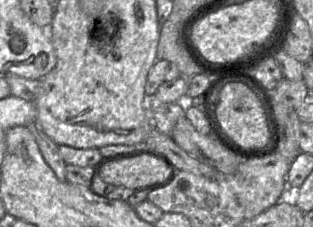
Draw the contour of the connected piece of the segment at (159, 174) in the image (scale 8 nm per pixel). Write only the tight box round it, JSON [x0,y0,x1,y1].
[97,155,170,190]

